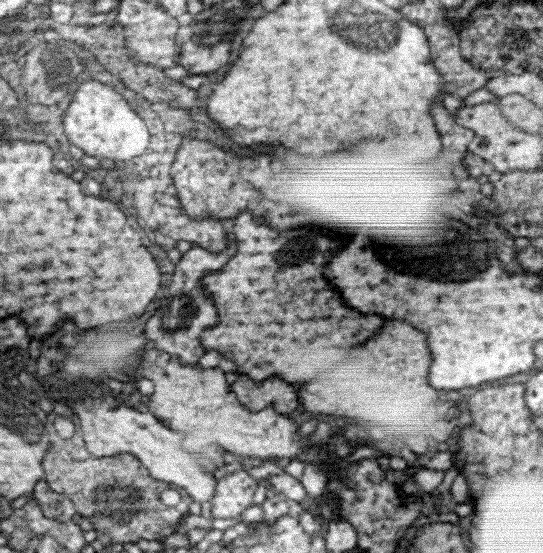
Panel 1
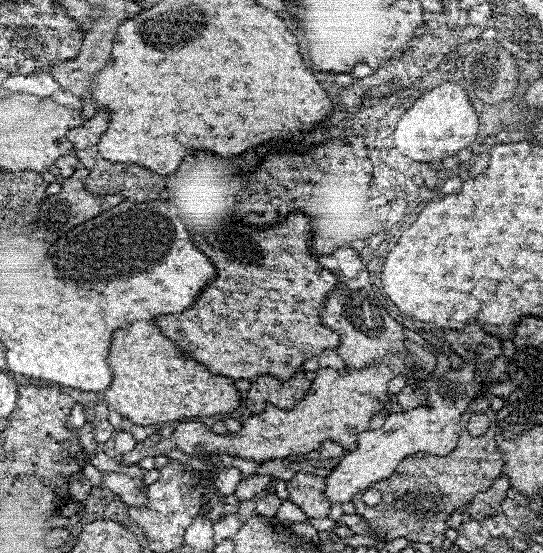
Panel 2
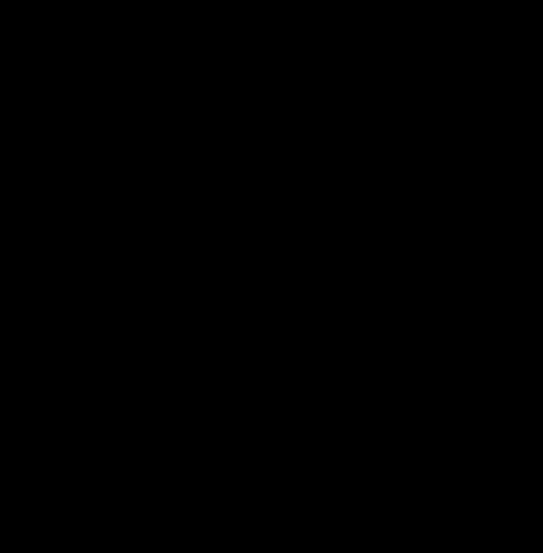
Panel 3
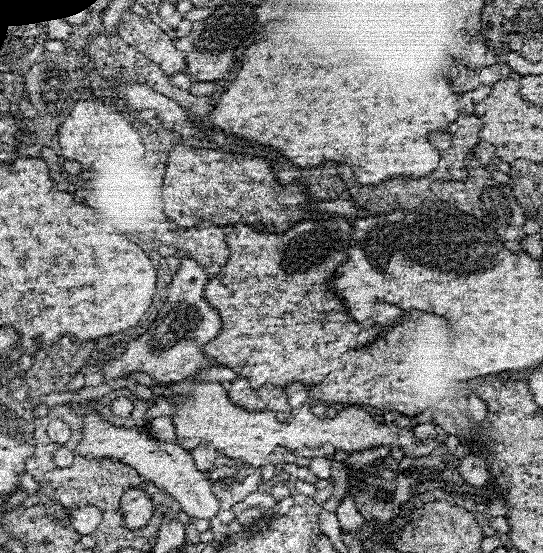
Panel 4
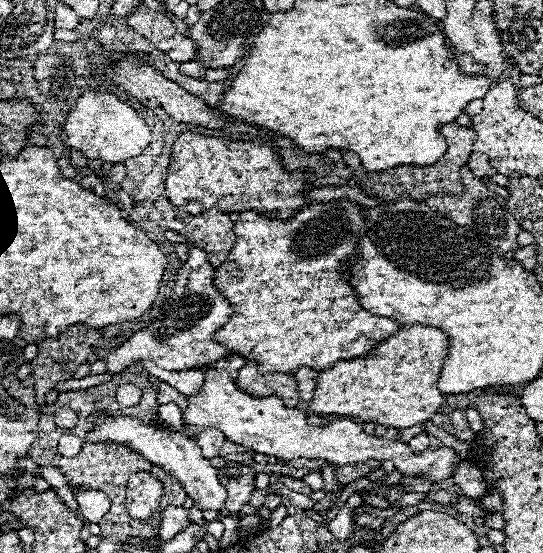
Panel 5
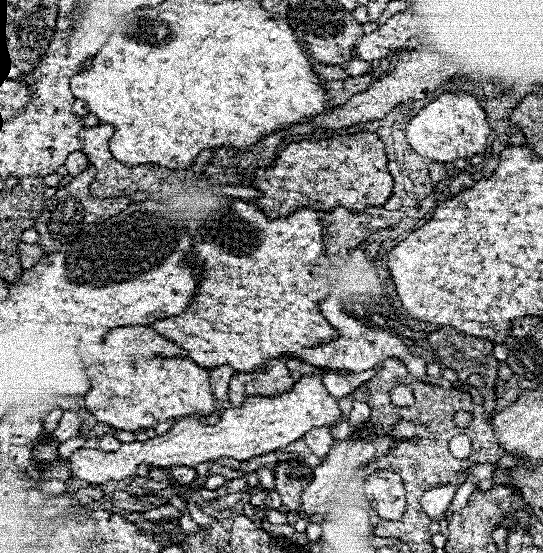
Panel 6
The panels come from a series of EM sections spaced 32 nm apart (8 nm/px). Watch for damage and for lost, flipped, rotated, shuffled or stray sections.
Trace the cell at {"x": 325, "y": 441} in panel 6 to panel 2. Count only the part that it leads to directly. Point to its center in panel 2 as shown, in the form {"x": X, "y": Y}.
{"x": 328, "y": 450}

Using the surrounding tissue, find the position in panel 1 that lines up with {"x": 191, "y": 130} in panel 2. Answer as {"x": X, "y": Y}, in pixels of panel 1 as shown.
{"x": 351, "y": 130}

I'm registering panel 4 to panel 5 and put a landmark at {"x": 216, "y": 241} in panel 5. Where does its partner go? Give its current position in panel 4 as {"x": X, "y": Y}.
{"x": 210, "y": 253}

